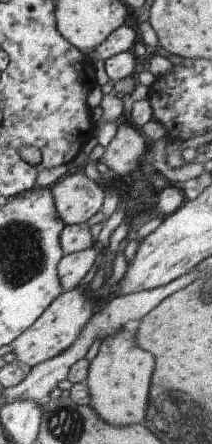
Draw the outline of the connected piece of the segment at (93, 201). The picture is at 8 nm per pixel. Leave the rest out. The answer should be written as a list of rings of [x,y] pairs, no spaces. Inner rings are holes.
[[[83,172],[71,174],[71,176],[64,176],[61,182],[56,182],[49,187],[52,194],[53,204],[60,221],[64,225],[77,225],[87,223],[87,221],[101,211],[103,206],[106,191],[99,186],[95,181],[87,178]]]

